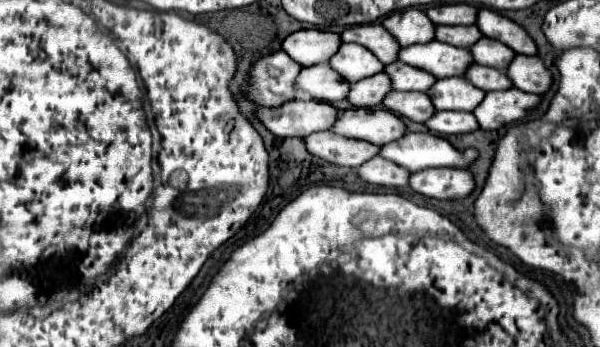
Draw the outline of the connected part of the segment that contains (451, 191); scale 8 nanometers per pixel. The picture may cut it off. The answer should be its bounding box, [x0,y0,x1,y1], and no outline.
[411,168,475,200]

